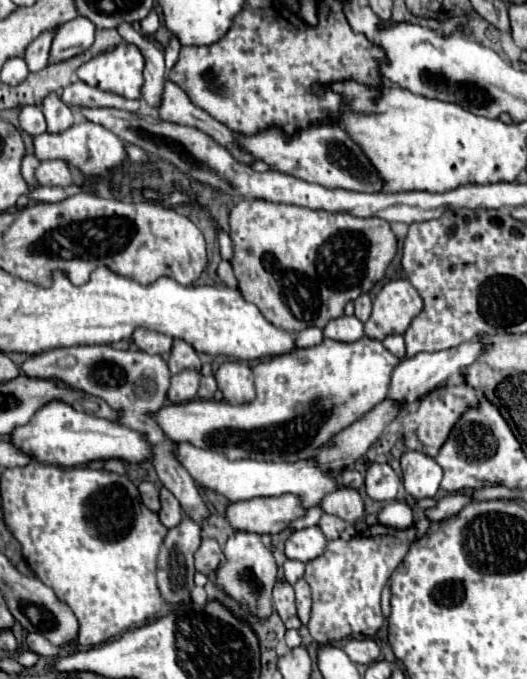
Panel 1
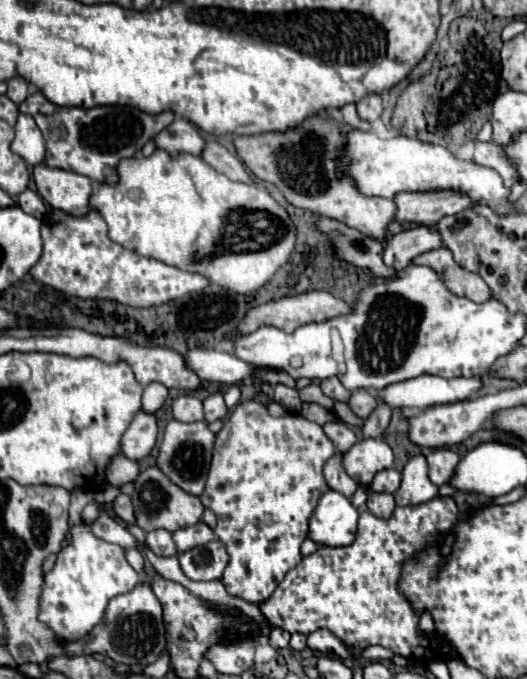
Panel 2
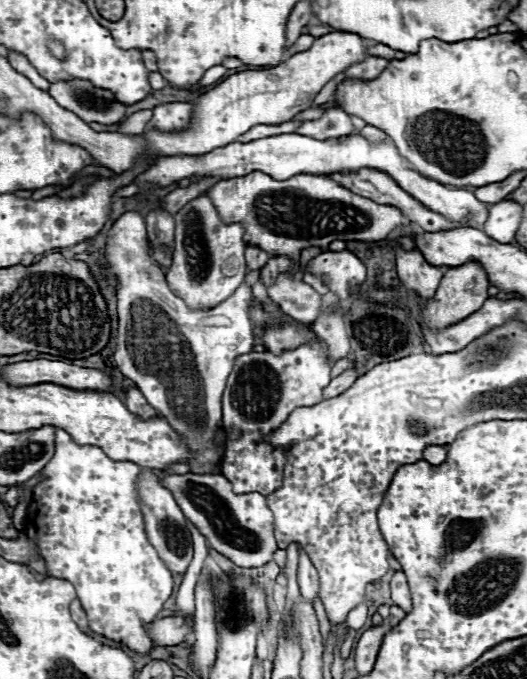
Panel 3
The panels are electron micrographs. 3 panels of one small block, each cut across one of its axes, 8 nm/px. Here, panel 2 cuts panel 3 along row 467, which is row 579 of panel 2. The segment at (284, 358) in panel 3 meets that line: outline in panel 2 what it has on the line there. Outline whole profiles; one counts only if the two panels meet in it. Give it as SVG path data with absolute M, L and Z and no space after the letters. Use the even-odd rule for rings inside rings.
M256 400L240 402L224 422L222 430L216 434L214 458L202 504L216 514L216 538L226 544L230 554L230 562L222 576L228 594L254 604L264 602L284 580L286 572L302 560L300 544L308 536L310 516L314 514L318 498L328 490L322 466L334 452L336 448L326 438L322 426L300 414L270 416L266 406Z

